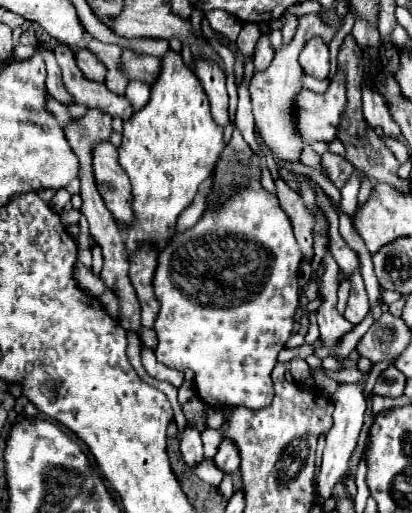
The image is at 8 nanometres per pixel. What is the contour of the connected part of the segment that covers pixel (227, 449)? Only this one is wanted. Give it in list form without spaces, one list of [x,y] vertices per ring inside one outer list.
[[[223,441],[219,445],[219,451],[213,459],[215,467],[219,467],[223,473],[233,473],[237,471],[237,465],[239,465],[239,457],[237,457],[237,449],[233,449],[233,443],[231,441]]]

